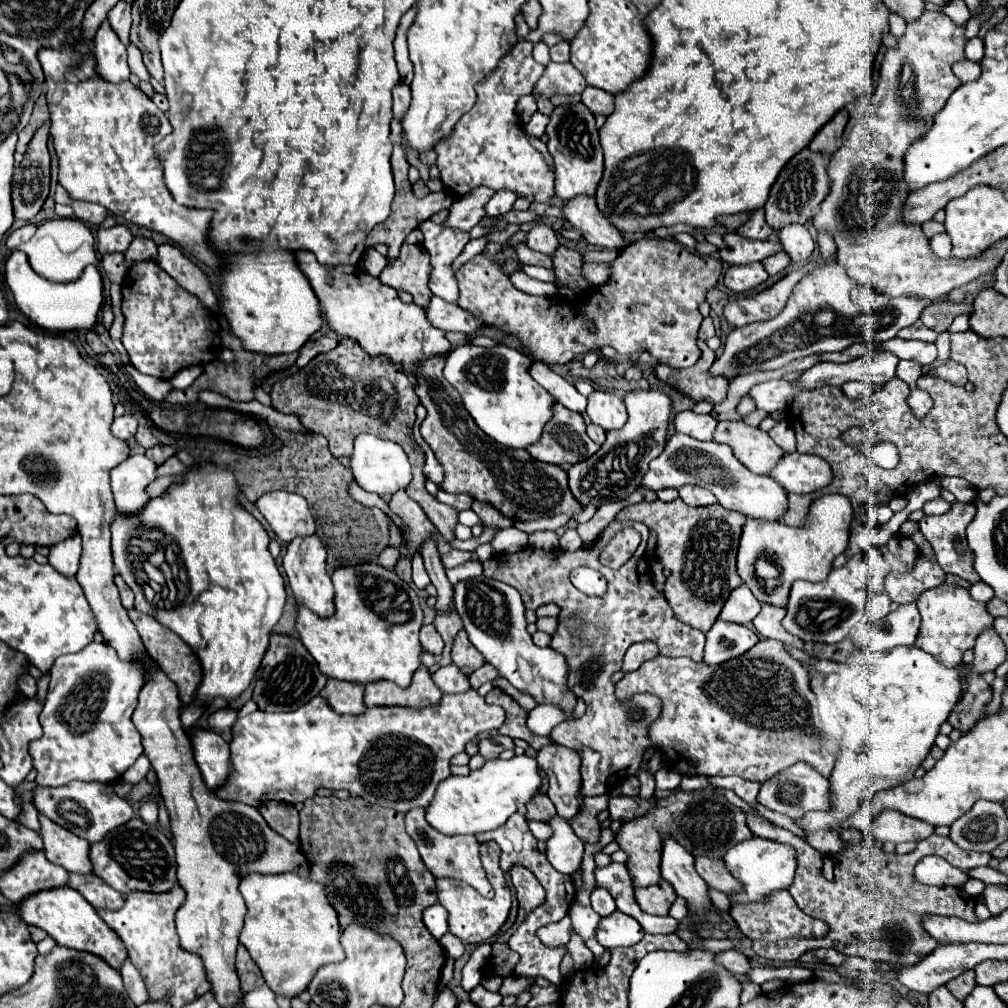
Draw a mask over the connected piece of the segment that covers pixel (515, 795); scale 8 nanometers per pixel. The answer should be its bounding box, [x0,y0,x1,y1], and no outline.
[427,756,543,834]

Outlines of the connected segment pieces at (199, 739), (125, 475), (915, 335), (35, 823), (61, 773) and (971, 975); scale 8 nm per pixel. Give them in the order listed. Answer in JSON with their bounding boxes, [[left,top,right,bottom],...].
[[191,730,233,790],[111,454,155,514],[897,320,935,342],[17,804,39,832],[29,642,145,786],[947,972,975,1000]]

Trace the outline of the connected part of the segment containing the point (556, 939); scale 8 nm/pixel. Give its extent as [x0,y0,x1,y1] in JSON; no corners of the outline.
[537,914,571,946]

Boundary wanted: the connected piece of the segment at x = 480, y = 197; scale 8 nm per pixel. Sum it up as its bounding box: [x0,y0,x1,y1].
[441,188,493,232]

